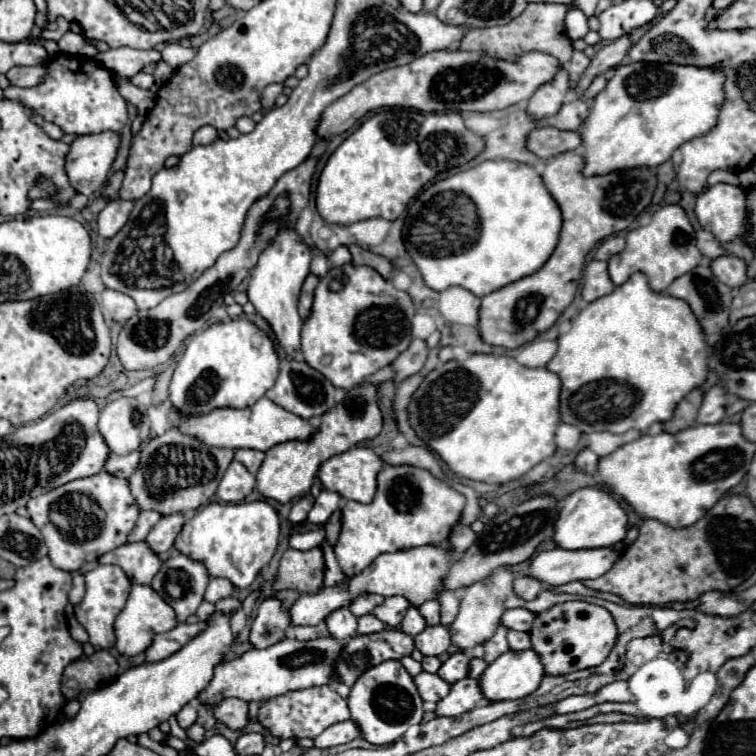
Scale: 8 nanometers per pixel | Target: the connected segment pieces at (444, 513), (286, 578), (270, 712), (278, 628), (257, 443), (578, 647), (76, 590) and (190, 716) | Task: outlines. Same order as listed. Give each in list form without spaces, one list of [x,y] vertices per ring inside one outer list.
[[[385,466],[377,476],[377,494],[371,504],[347,500],[343,504],[341,534],[335,556],[347,576],[357,576],[379,554],[423,544],[443,544],[459,522],[465,496],[437,480],[431,472],[413,466]]]
[[[289,548],[281,558],[275,588],[291,588],[303,594],[315,594],[323,586],[323,572],[325,562],[321,548],[313,548],[307,552]]]
[[[313,686],[313,688],[293,690],[293,692],[281,694],[277,698],[263,700],[257,720],[271,732],[271,736],[275,736],[279,740],[315,738],[331,724],[349,720],[349,708],[347,708],[347,700],[341,698],[331,686]]]
[[[275,596],[265,598],[257,608],[257,616],[253,618],[249,644],[257,650],[269,648],[287,638],[291,626],[293,624],[289,618],[289,610],[283,606],[283,602]]]
[[[261,398],[259,402],[255,402],[253,406],[243,408],[243,410],[217,408],[205,416],[193,416],[193,418],[185,418],[183,414],[169,408],[169,420],[179,430],[187,432],[189,436],[199,438],[201,442],[205,442],[209,446],[255,448],[261,452],[267,452],[269,448],[283,444],[283,442],[291,442],[291,440],[307,442],[309,438],[313,438],[313,434],[317,434],[317,428],[309,420],[297,418],[297,414],[289,414],[289,410],[277,406],[275,402],[269,402],[269,398]]]
[[[581,600],[555,604],[549,610],[537,614],[529,634],[533,644],[531,648],[539,654],[545,674],[549,676],[565,676],[577,670],[599,666],[609,656],[617,640],[613,616],[605,608]]]
[[[75,570],[75,572],[71,572],[71,578],[73,578],[73,586],[69,590],[69,602],[79,604],[85,594],[85,576],[83,576],[83,572]]]
[[[187,704],[181,708],[181,712],[177,714],[177,722],[181,728],[189,728],[197,718],[197,710],[195,710],[195,704]]]

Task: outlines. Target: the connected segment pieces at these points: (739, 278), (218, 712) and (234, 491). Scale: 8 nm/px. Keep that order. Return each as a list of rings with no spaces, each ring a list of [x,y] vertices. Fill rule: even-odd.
[[[723,254],[723,256],[715,258],[715,260],[711,260],[709,268],[713,270],[713,274],[717,274],[719,282],[725,282],[731,288],[743,286],[747,282],[747,274],[745,274],[747,264],[739,256]]]
[[[223,698],[213,706],[213,716],[217,722],[227,724],[233,730],[241,730],[249,720],[247,720],[247,702],[239,698]]]
[[[233,460],[217,488],[217,496],[223,502],[241,502],[255,488],[255,476],[237,460]]]

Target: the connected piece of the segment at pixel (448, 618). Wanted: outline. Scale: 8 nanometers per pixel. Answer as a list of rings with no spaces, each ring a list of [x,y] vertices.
[[[443,590],[439,596],[439,604],[441,604],[441,624],[449,626],[453,622],[453,618],[457,616],[459,600],[449,590]]]

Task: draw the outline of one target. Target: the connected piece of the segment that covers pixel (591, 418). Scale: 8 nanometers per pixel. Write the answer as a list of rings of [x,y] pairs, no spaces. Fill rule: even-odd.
[[[633,274],[605,298],[597,298],[583,308],[571,328],[557,338],[557,354],[547,368],[561,378],[561,422],[577,426],[581,432],[623,434],[631,428],[645,430],[653,422],[667,422],[675,406],[707,376],[705,334],[685,300],[653,292],[645,274]]]

